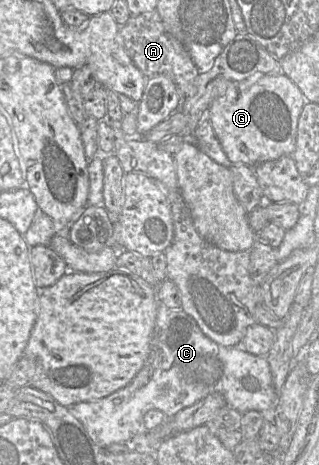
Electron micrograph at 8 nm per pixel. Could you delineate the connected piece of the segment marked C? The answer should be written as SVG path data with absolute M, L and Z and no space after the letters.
M158 302L148 355L134 378L126 386L104 398L79 402L67 408L84 425L93 442L106 448L112 444L126 442L133 436L148 431L143 423L147 411L158 409L170 418L213 393L221 394L227 406L242 414L250 410L264 412L273 409L278 398L266 356L250 354L240 346L220 345L207 337L196 321L182 309L170 309L162 302Z

